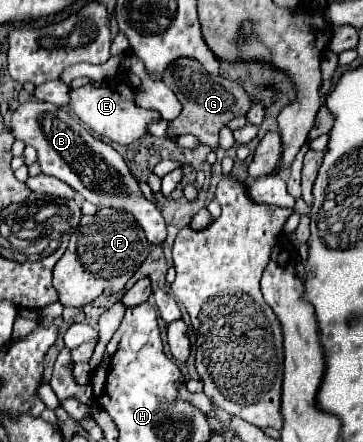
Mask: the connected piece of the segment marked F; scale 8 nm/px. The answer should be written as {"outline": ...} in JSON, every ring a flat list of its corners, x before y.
{"outline":[[99,209,95,215,83,215,79,227,69,239,69,247,53,269,53,287,65,307,83,307,99,295,119,293,149,253,149,243,133,215,115,209]]}

